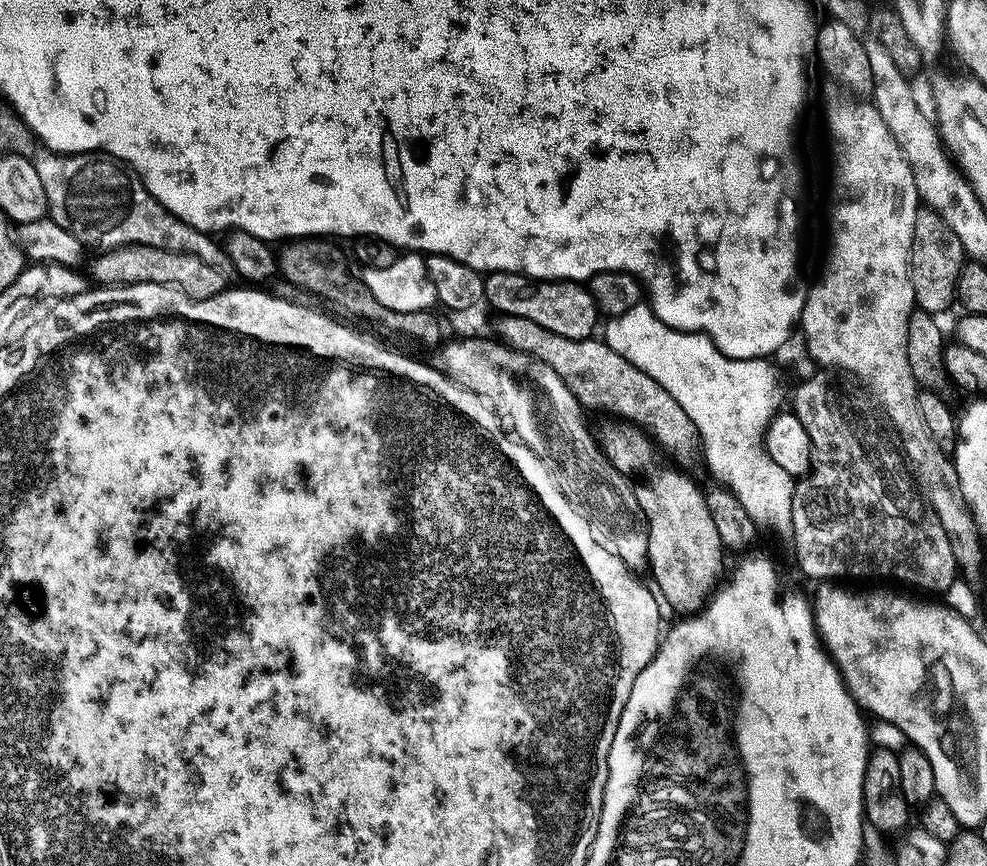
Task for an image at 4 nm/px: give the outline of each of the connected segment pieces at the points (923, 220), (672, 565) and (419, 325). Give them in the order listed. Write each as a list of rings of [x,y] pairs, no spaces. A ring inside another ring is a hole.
[[[920,210],[914,222],[914,238],[912,239],[912,257],[910,278],[914,286],[916,308],[922,312],[941,314],[956,300],[956,283],[960,272],[964,269],[966,257],[962,242],[958,242],[958,234],[942,222],[942,218],[931,210]]]
[[[612,422],[602,435],[602,447],[609,462],[627,476],[644,514],[648,526],[648,568],[656,579],[655,587],[663,603],[676,612],[684,612],[680,614],[701,611],[721,583],[726,557],[714,518],[710,518],[707,495],[700,493],[699,486],[690,477],[675,472],[680,470],[663,468],[652,453],[653,441],[631,423]]]
[[[296,238],[285,243],[278,252],[278,272],[289,285],[297,284],[308,292],[318,296],[325,296],[336,304],[341,304],[348,312],[356,316],[365,316],[368,320],[388,319],[388,328],[392,332],[401,332],[414,340],[422,340],[426,344],[441,343],[440,324],[432,317],[431,311],[426,312],[388,312],[372,297],[368,287],[364,285],[359,275],[352,273],[348,260],[340,248],[335,248],[333,241],[328,238]]]

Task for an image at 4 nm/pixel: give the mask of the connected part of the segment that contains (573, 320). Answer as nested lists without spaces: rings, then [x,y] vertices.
[[[490,272],[484,276],[483,303],[493,308],[493,313],[518,318],[530,318],[530,322],[538,322],[546,330],[554,330],[562,338],[586,340],[593,335],[598,321],[598,313],[594,298],[588,293],[583,283],[574,280],[533,280],[523,272]]]

